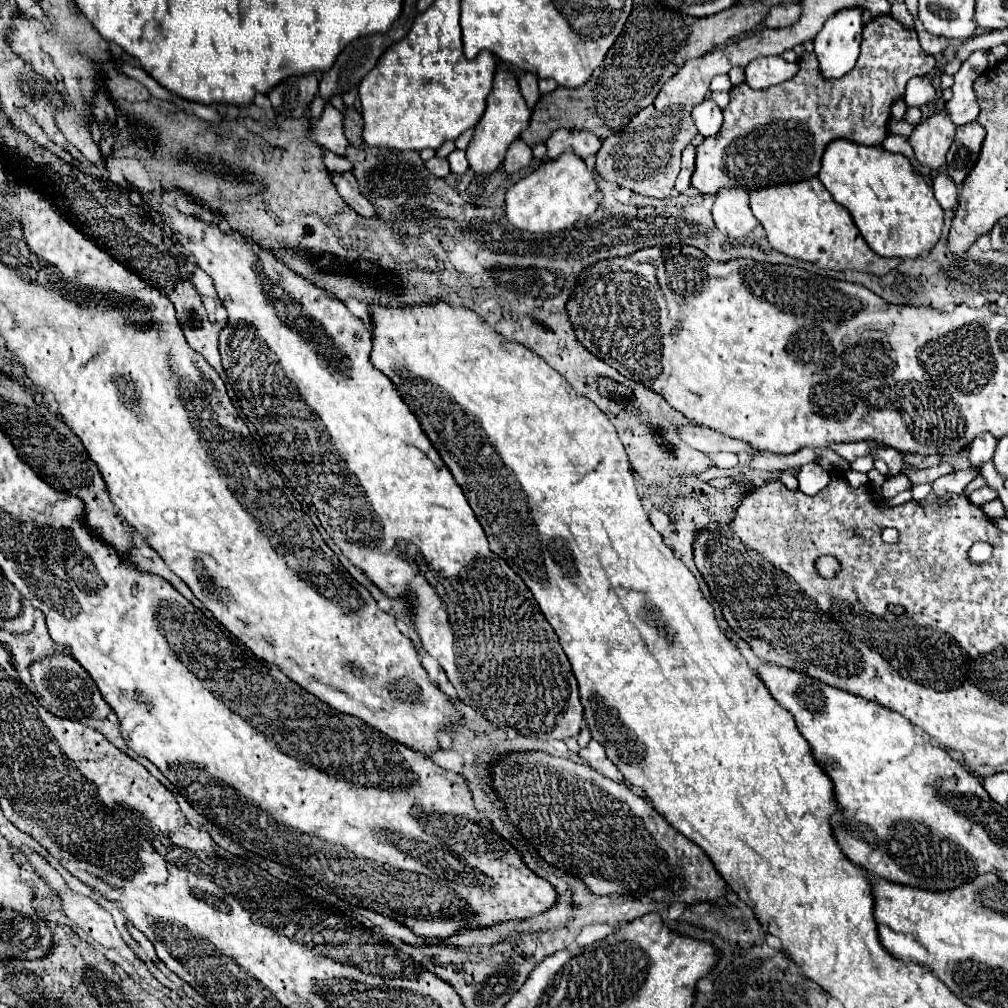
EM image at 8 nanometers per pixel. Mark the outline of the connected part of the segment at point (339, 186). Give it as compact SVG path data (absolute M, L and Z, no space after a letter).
M329 173L335 189L339 191L339 195L345 199L347 205L351 205L355 211L359 211L363 217L371 217L375 211L373 211L373 205L359 193L359 187L357 187L357 181L353 177L353 173Z

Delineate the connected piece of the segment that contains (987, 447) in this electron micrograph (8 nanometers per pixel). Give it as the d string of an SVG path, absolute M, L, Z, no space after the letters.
M989 433L977 437L971 445L969 445L969 451L967 451L967 459L971 463L971 469L975 469L977 473L981 473L981 467L983 463L987 463L991 457L993 457L993 451L995 451L995 443L997 439Z

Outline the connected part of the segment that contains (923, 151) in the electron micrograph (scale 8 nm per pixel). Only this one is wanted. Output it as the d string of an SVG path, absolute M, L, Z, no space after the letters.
M945 111L921 121L911 137L909 143L915 151L915 159L931 169L939 169L945 163L947 149L951 147L955 137L955 125L951 123Z

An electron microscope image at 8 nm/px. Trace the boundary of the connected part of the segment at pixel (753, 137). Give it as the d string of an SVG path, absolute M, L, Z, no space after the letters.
M875 17L863 29L861 55L857 65L843 77L825 81L819 75L817 59L813 53L805 53L799 61L799 73L779 85L767 89L753 89L741 83L729 91L731 101L723 109L723 127L717 135L705 137L705 141L695 149L695 171L691 177L691 187L701 195L715 197L721 187L741 187L745 191L755 191L771 185L789 185L809 177L815 177L821 169L821 157L825 147L835 139L847 139L859 145L877 147L887 137L887 121L891 117L891 103L903 97L905 85L911 77L927 75L935 67L935 59L927 55L915 31L901 27L893 17Z

